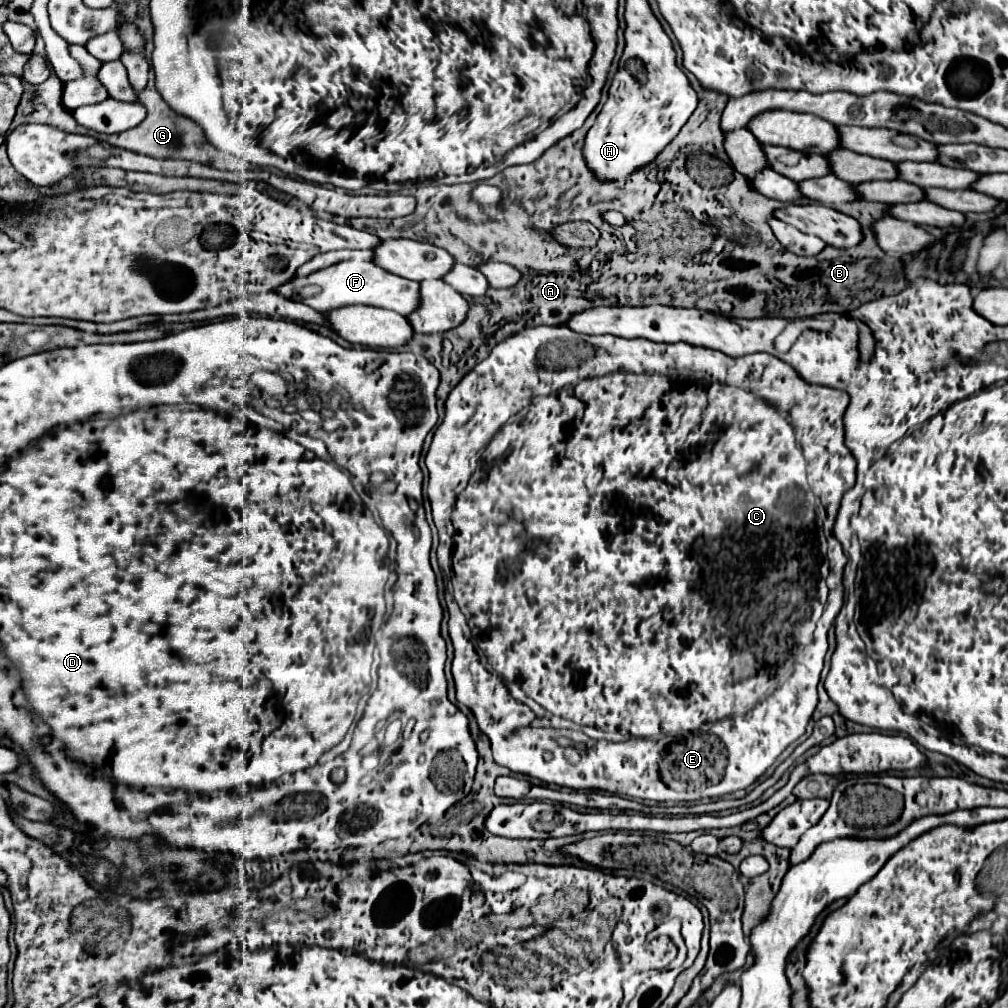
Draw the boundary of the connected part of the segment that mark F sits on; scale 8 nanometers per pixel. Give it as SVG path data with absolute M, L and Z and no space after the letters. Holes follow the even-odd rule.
M357 260L337 262L329 268L313 272L309 276L301 276L301 278L295 276L295 278L287 280L285 284L277 286L273 292L277 292L279 296L285 296L285 298L291 298L291 300L297 298L299 302L303 302L319 312L341 308L341 306L351 306L351 304L365 304L365 306L395 310L397 314L405 316L405 314L411 314L413 310L417 310L417 302L419 302L419 282L389 274L389 272L381 270L379 266L373 266L373 262L357 262ZM307 284L317 284L321 288L321 292L311 298L297 298L295 288L301 288Z

